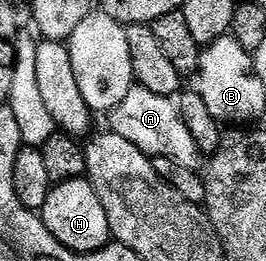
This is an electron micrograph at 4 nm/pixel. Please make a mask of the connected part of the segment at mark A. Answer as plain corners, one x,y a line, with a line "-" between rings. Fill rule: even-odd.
135,84
128,91
128,95
124,95
120,106
121,113
122,137
128,139
128,143
135,145
147,157
151,159
167,157
180,163
180,167
193,170
197,170
203,164
204,155
196,147
196,139
192,139
188,127
184,127
184,119
180,115
177,104
171,98
164,95
152,95
152,91
148,91
143,85

